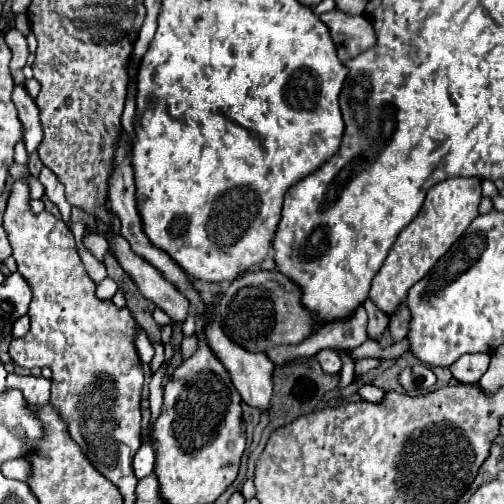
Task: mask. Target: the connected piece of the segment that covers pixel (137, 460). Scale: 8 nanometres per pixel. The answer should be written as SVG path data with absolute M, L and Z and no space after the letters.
M142 444L140 450L136 452L134 460L132 460L132 468L134 468L136 478L140 480L140 478L152 474L152 466L154 466L154 452L152 452L152 446L150 446L150 444Z

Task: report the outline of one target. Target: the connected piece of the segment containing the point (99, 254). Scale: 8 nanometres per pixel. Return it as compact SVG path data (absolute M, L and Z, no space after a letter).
M86 232L84 234L84 246L102 262L104 260L104 254L108 252L108 242L104 236L100 234L92 234L92 232Z

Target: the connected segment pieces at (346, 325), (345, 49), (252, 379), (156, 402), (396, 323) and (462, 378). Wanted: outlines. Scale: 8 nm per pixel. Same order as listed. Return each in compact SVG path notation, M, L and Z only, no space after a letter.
M360 306L346 322L326 324L304 340L304 344L296 344L296 348L272 348L272 352L266 352L266 356L274 364L286 364L296 358L310 358L324 348L352 350L368 339L367 323L367 313L364 312L364 306Z
M332 10L320 14L318 18L328 26L338 58L342 62L362 54L364 50L376 44L376 34L372 30L372 24L364 16L348 16L340 10Z
M214 322L206 328L206 336L208 336L208 344L212 348L212 352L218 356L218 360L226 366L226 370L230 372L232 384L236 386L236 390L240 392L242 400L252 406L258 408L262 412L266 412L270 408L270 396L272 396L272 372L274 372L274 364L264 356L264 354L252 354L244 348L240 348L238 344L234 344L222 330L220 326Z
M162 364L162 368L150 380L150 412L152 412L150 426L160 416L160 410L162 410L162 378L164 378L164 374L166 374L166 364Z
M402 304L400 310L396 314L392 314L390 326L388 326L394 342L400 342L408 336L408 322L410 322L410 310L406 308L406 304Z
M464 354L450 366L452 376L462 384L476 384L482 374L488 370L490 356L488 354Z

